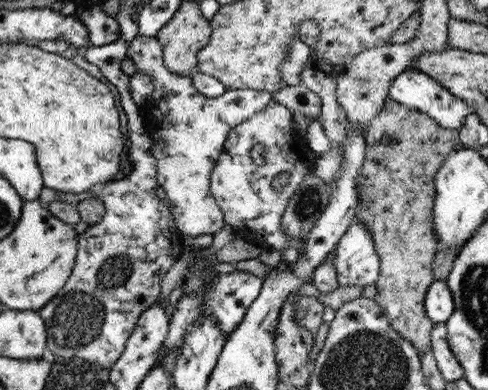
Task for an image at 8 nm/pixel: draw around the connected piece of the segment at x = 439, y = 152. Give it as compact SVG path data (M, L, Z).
M389 96L385 99L381 111L371 120L364 142L364 162L357 175L359 205L356 219L367 225L367 229L371 231L380 261L380 272L376 281L378 292L374 300L383 309L383 314L389 319L393 330L411 342L421 355L432 349L430 333L434 327L424 309L427 290L436 280L432 263L439 249L432 218L433 200L436 195L434 177L445 158L464 146L458 130L441 127L430 115L409 110Z

